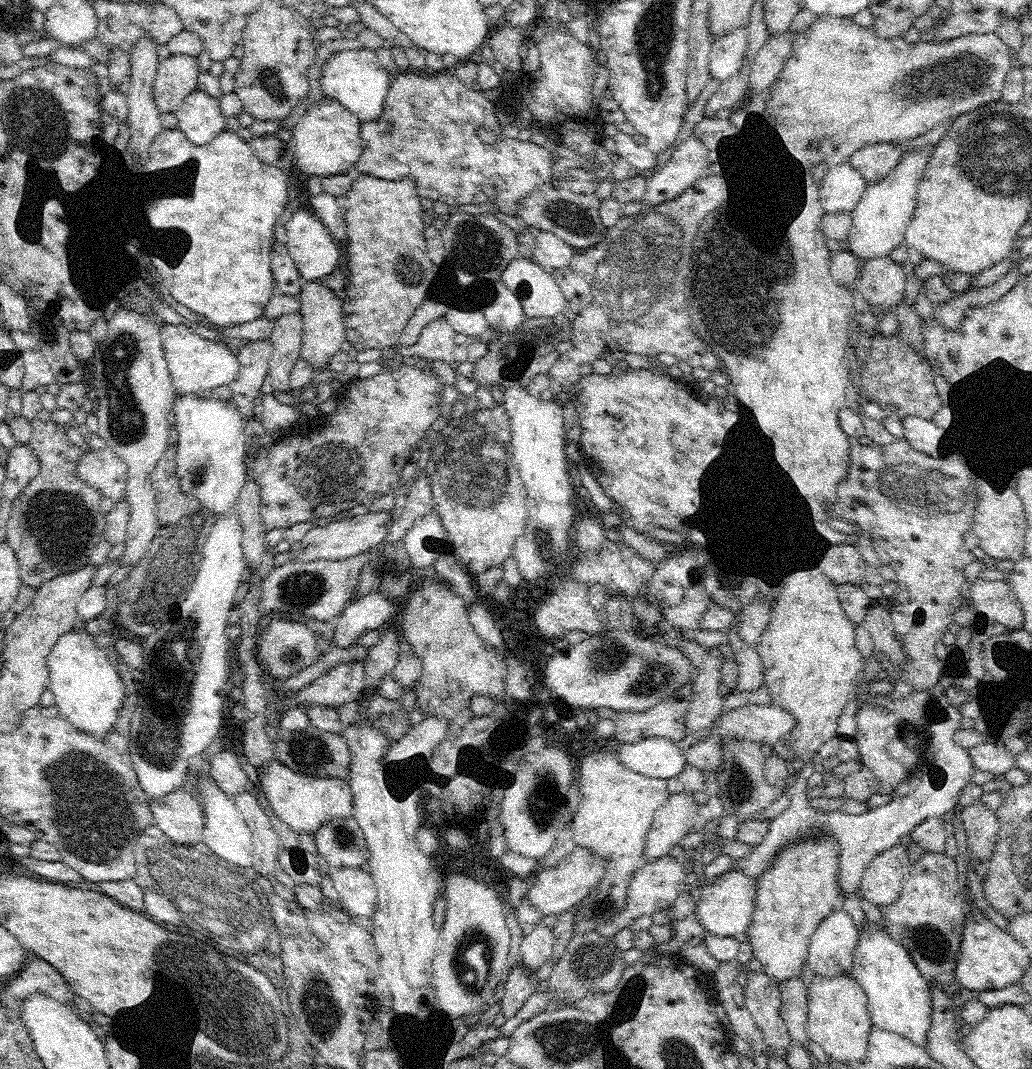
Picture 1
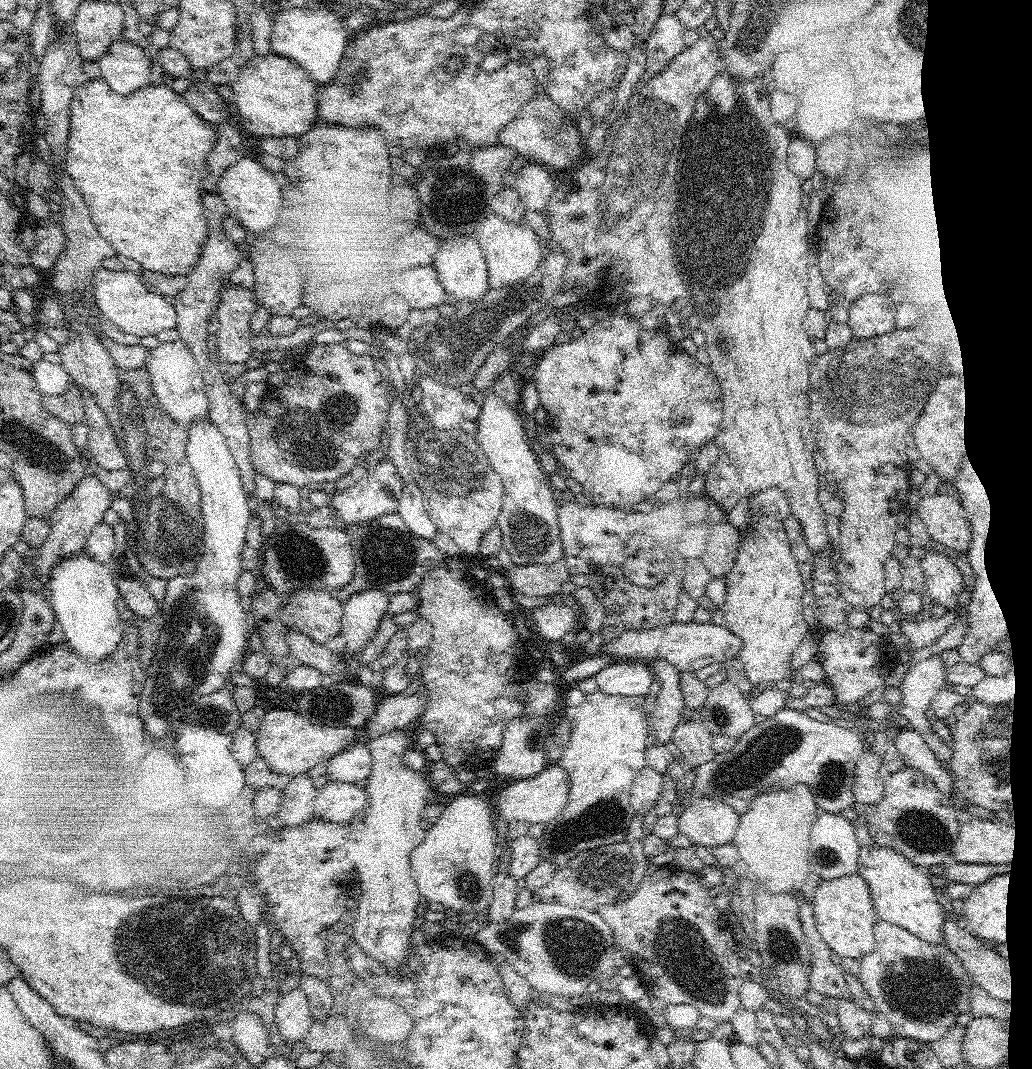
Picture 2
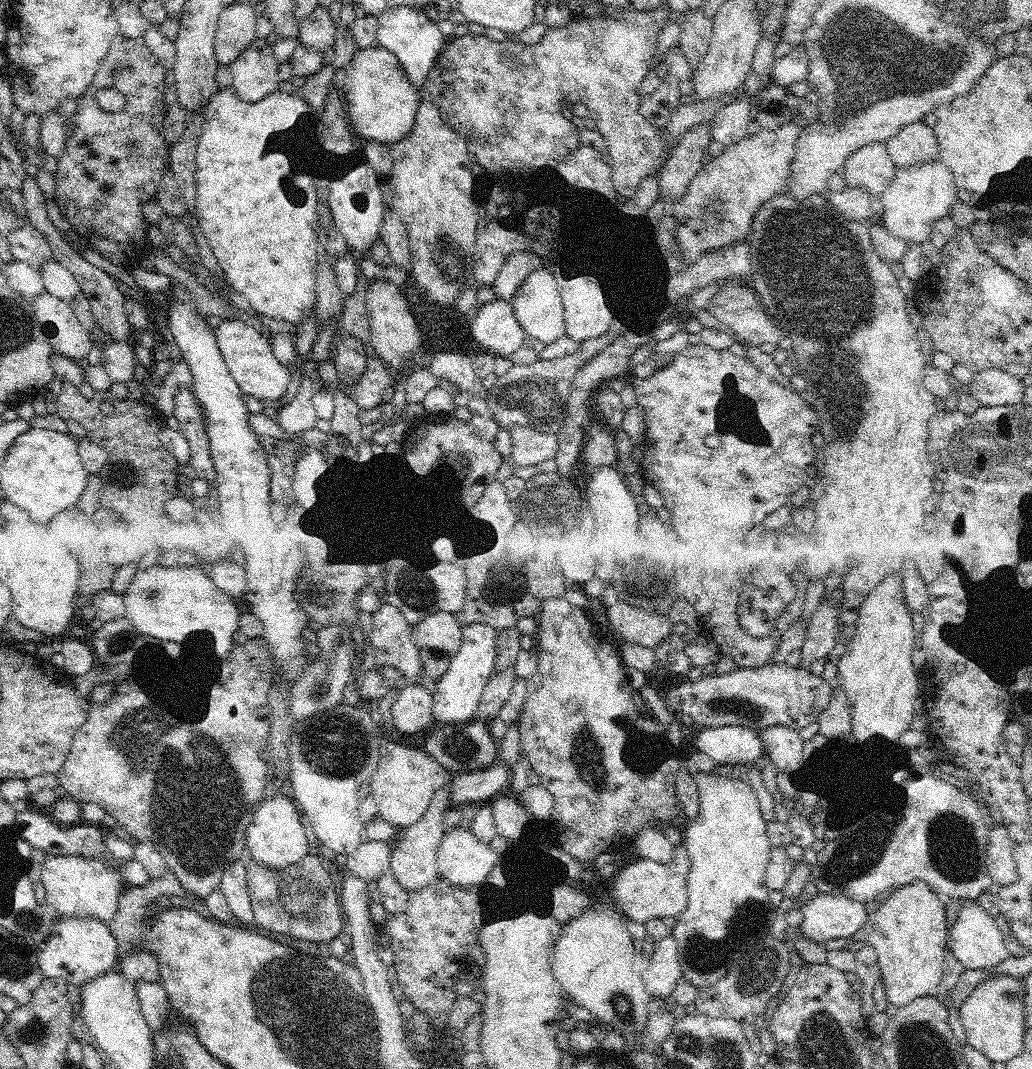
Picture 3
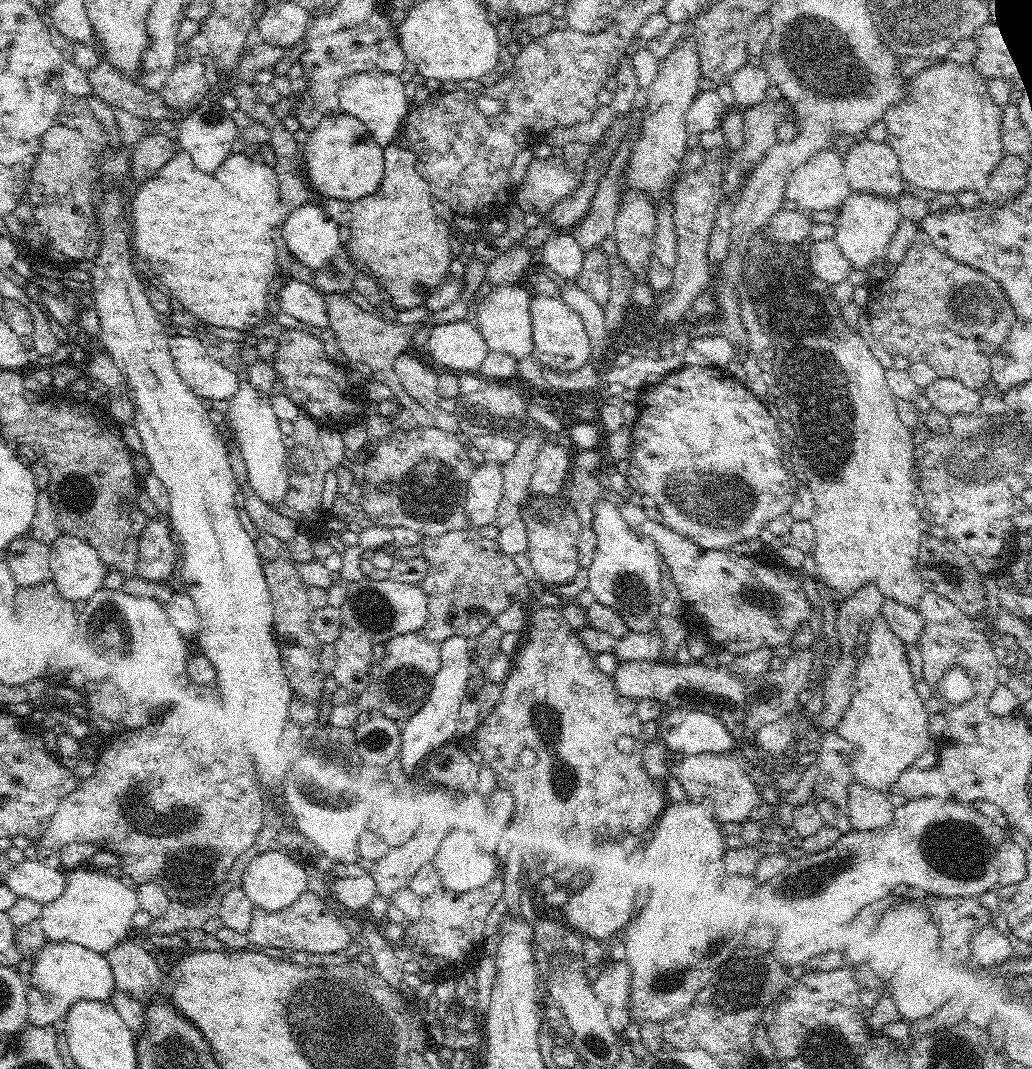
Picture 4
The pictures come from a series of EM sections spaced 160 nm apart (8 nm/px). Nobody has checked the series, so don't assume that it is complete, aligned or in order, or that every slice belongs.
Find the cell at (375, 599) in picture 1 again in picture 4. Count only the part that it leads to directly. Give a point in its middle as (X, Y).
(435, 724)

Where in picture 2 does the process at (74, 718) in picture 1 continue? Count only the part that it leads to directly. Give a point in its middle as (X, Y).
(85, 597)

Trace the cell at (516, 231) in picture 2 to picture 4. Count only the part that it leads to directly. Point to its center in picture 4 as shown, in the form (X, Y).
(562, 345)

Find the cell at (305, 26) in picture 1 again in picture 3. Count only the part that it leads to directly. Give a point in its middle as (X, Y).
(318, 29)

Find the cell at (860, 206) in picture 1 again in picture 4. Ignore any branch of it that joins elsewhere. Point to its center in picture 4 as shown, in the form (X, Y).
(867, 222)

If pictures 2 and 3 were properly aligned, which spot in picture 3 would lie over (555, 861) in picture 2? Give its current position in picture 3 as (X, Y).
(702, 958)

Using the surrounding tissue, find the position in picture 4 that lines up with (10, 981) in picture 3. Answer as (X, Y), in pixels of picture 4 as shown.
(7, 1030)

